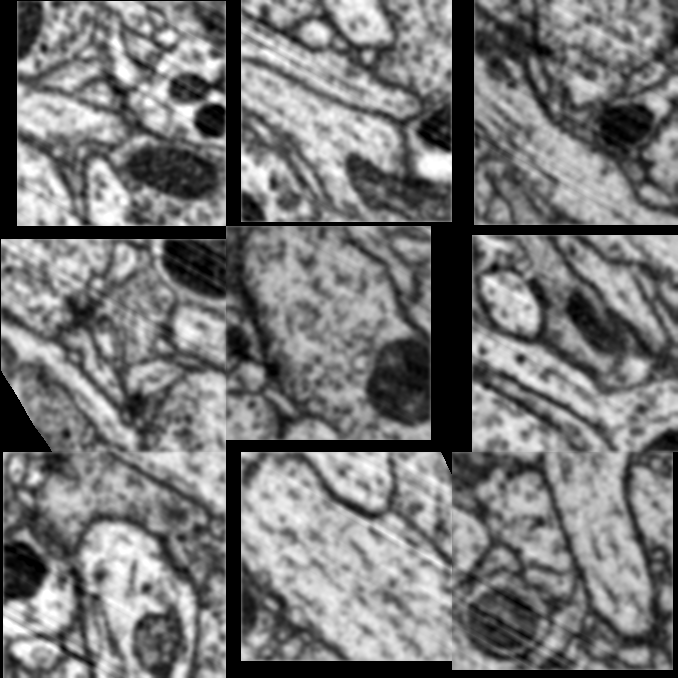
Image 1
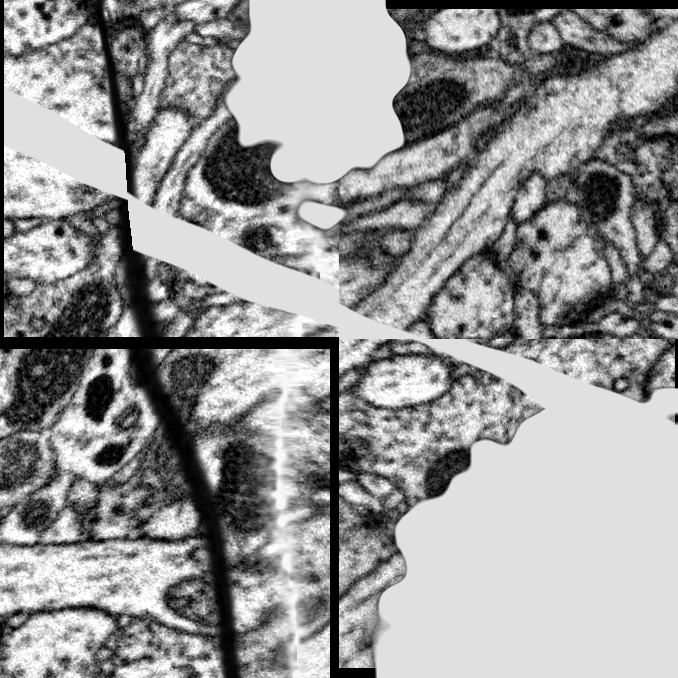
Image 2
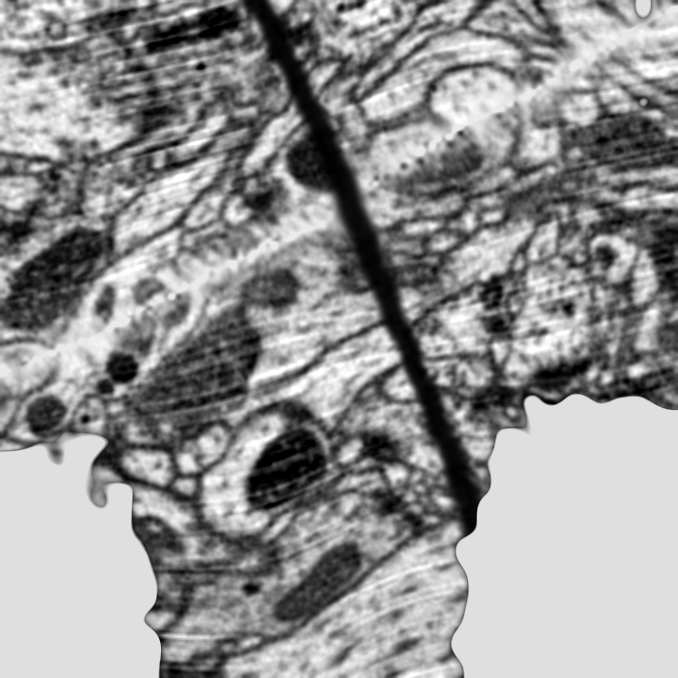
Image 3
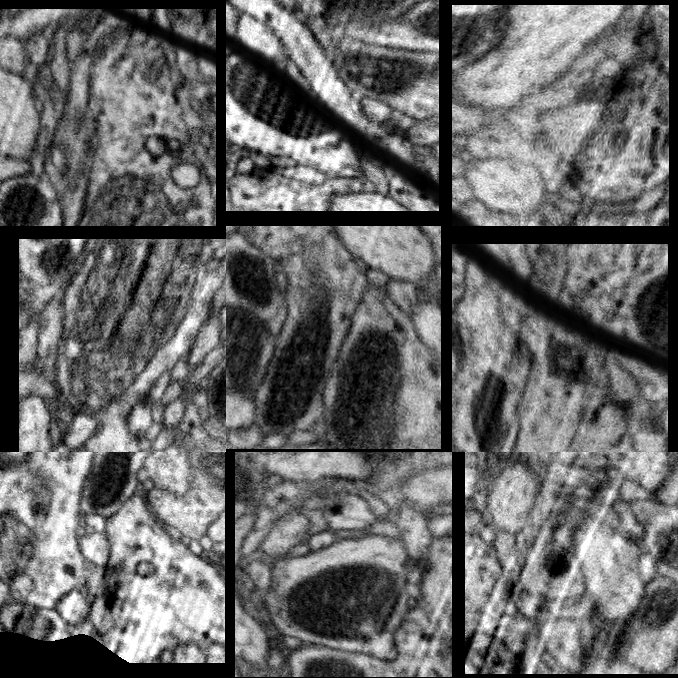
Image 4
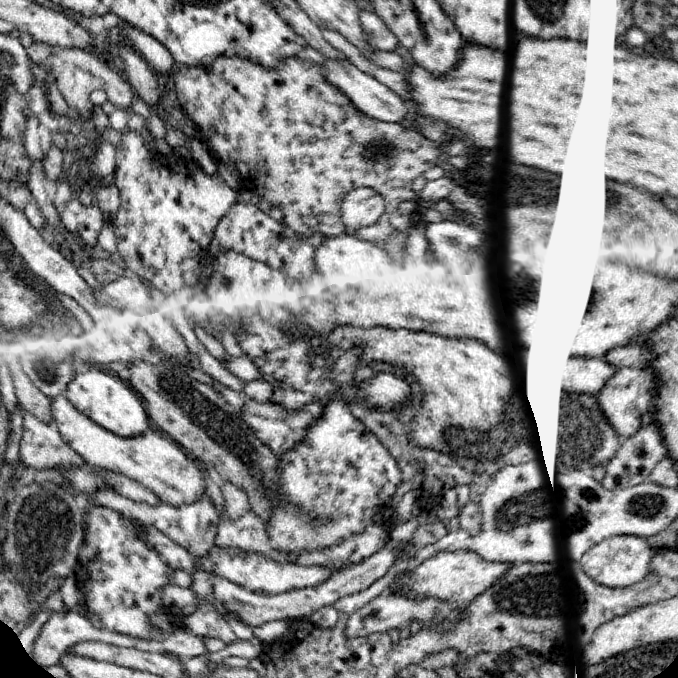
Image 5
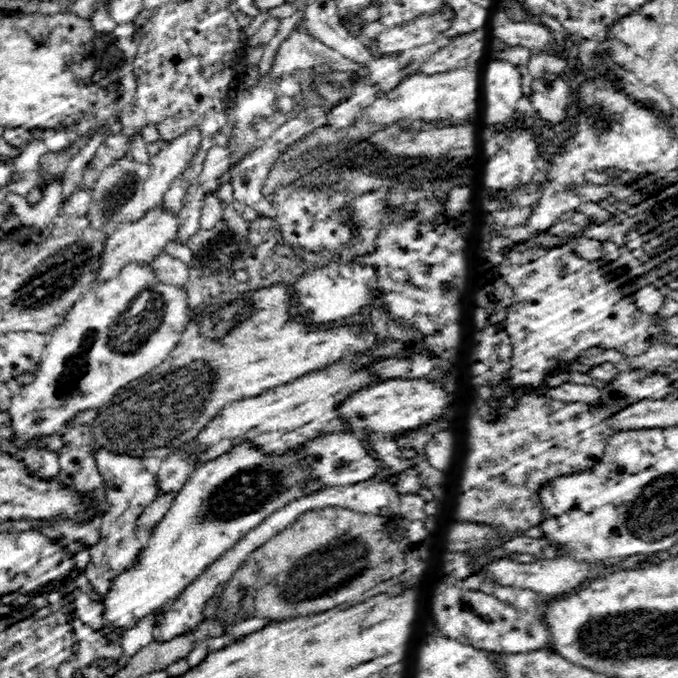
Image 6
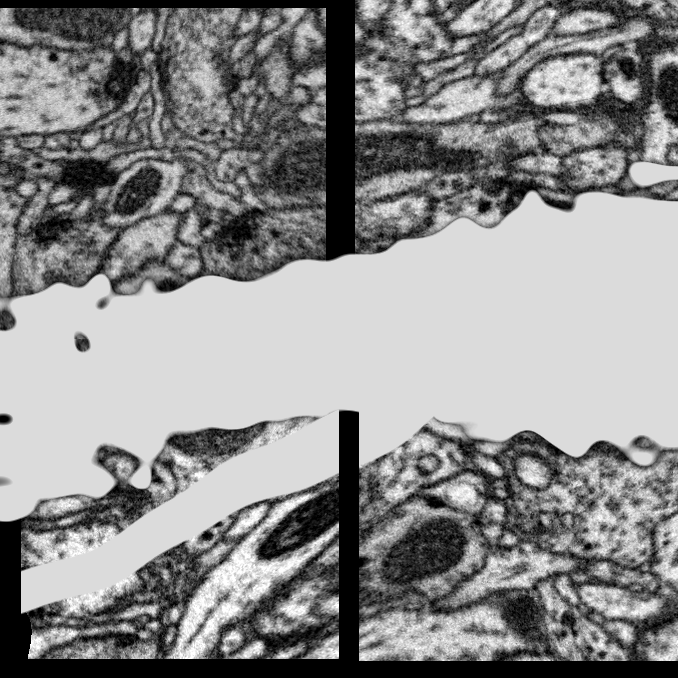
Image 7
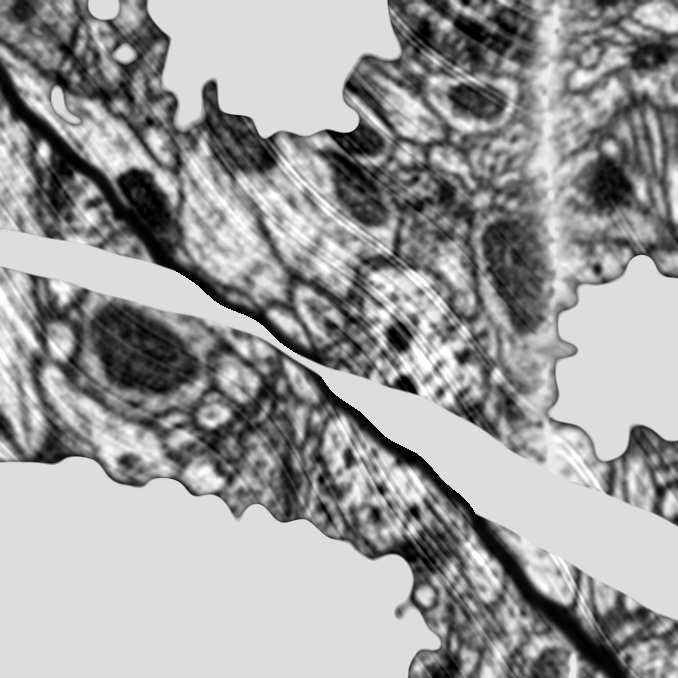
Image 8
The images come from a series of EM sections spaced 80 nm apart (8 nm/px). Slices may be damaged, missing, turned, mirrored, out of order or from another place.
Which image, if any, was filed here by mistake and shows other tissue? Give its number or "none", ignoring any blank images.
4

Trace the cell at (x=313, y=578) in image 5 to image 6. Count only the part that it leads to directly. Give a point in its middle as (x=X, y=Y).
(x=424, y=29)

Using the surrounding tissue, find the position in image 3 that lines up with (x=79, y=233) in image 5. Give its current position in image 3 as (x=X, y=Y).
(x=616, y=241)

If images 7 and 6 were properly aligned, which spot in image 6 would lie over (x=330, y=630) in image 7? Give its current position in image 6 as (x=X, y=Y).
(x=244, y=630)

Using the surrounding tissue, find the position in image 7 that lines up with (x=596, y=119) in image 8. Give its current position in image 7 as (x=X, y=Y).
(x=205, y=95)

